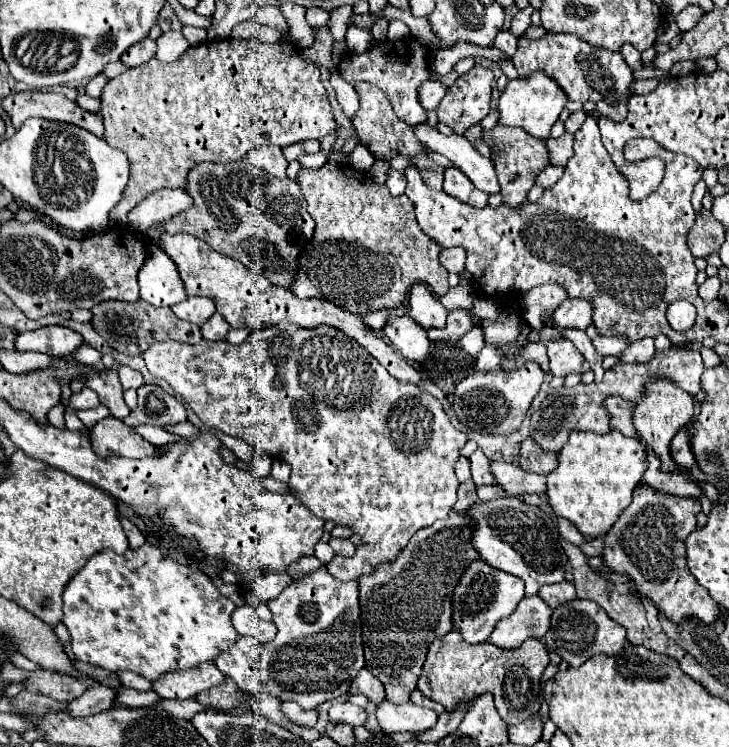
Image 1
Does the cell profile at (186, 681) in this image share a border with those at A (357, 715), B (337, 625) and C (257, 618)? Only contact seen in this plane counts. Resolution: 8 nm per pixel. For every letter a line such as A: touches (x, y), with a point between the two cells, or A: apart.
A: apart
B: touches (218, 669)
C: apart

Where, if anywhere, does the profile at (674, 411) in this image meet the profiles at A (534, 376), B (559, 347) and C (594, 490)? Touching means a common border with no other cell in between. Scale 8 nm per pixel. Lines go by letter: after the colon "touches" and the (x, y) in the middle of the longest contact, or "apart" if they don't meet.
A: apart
B: apart
C: touches (642, 444)

